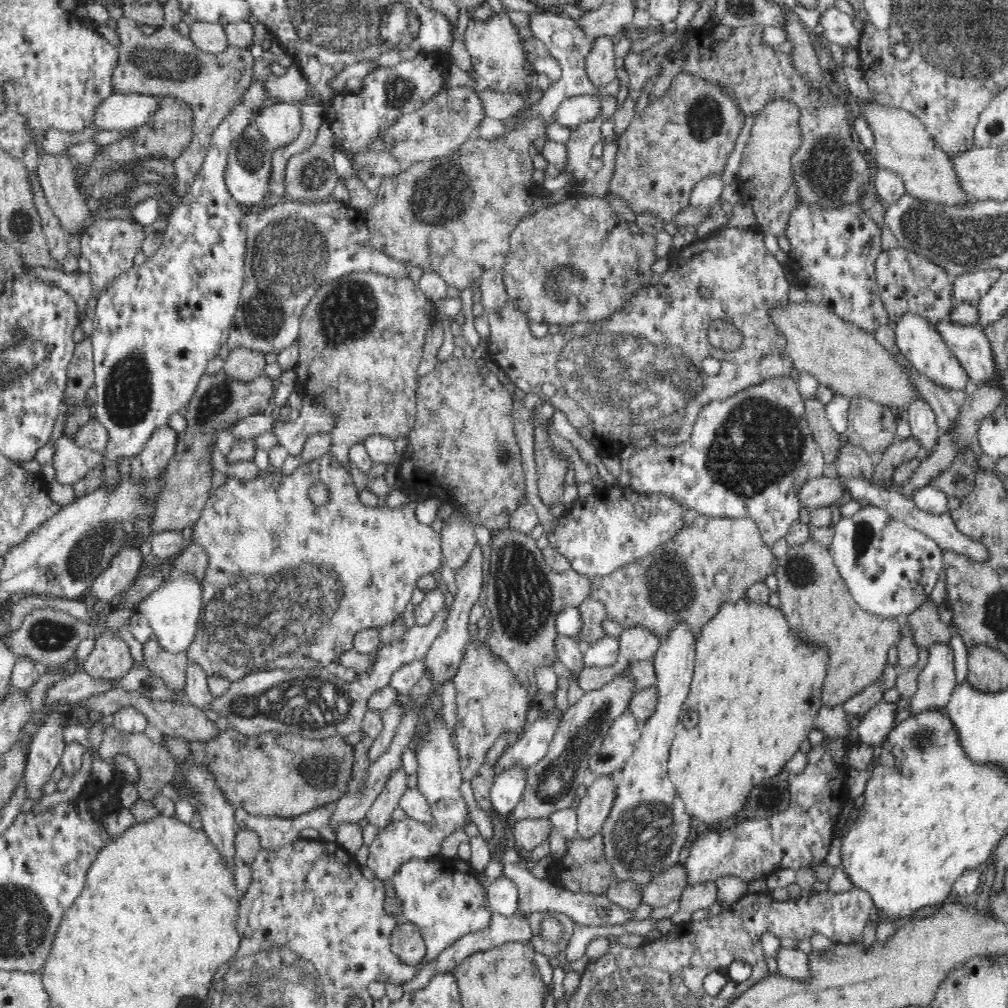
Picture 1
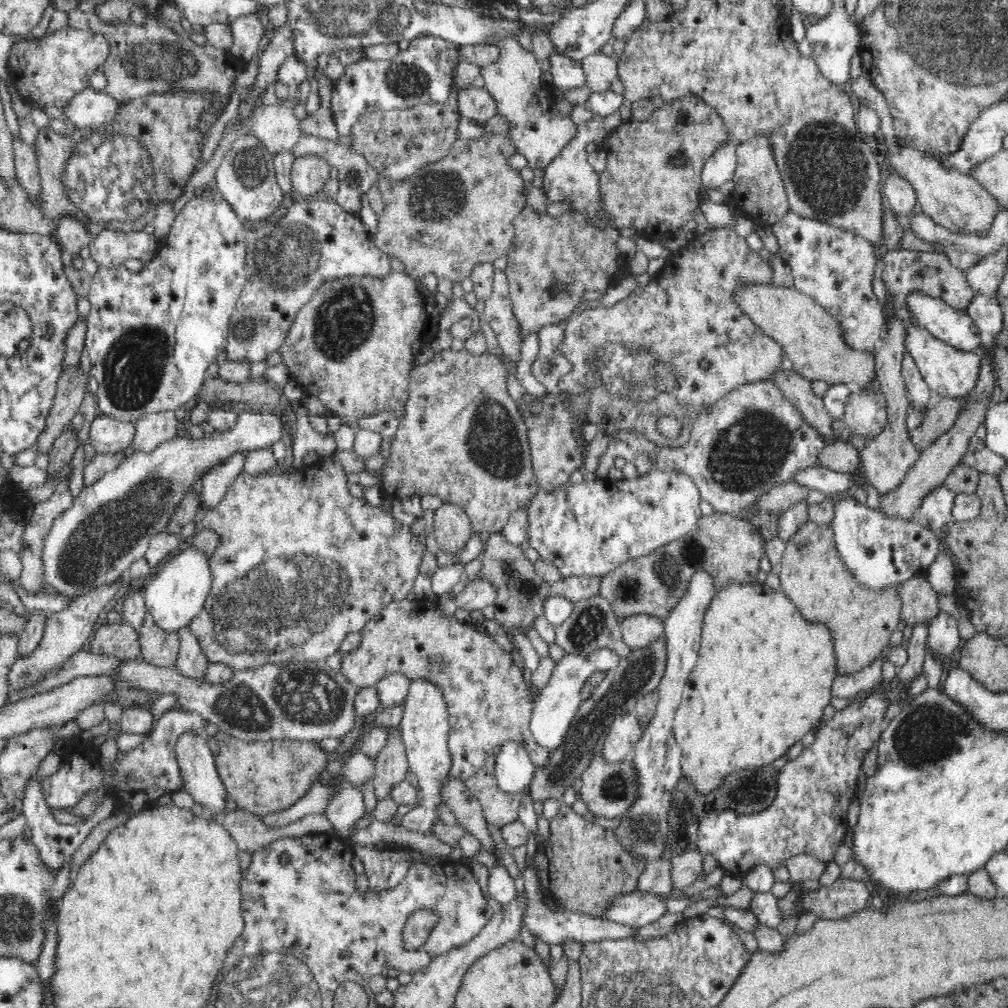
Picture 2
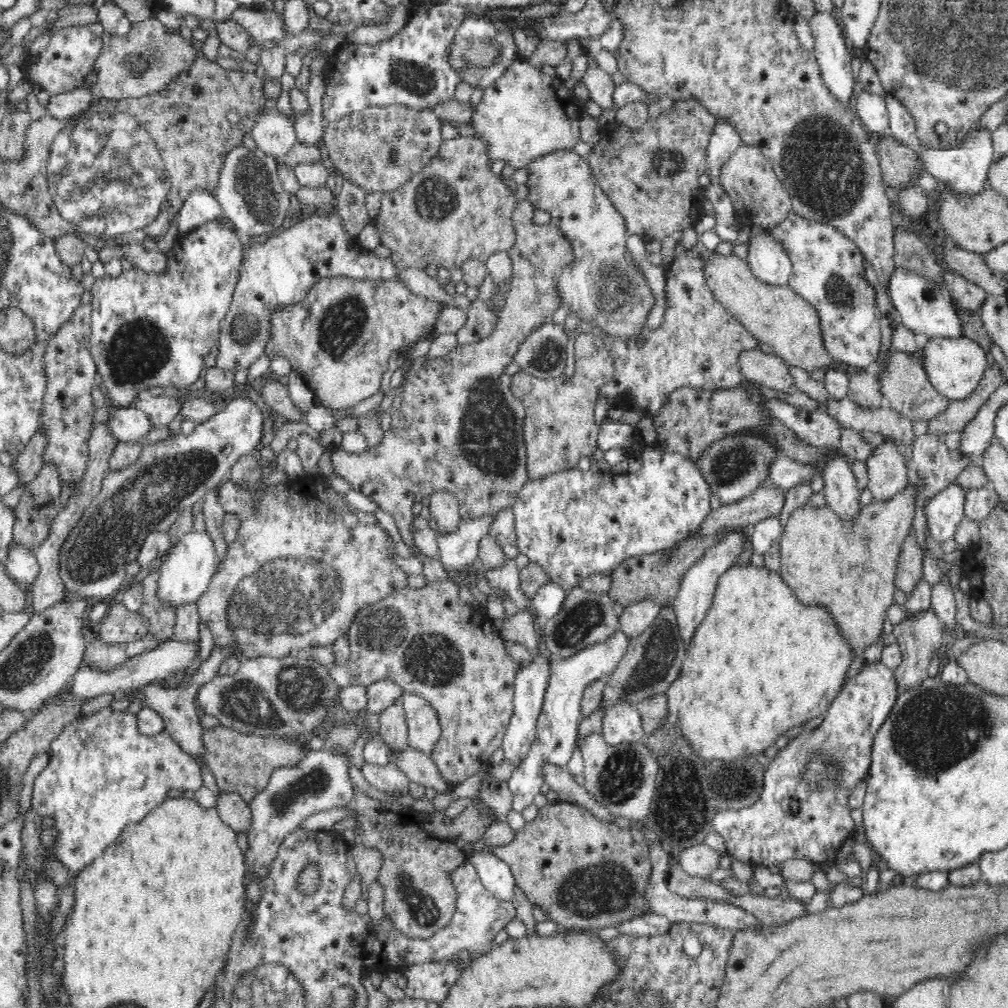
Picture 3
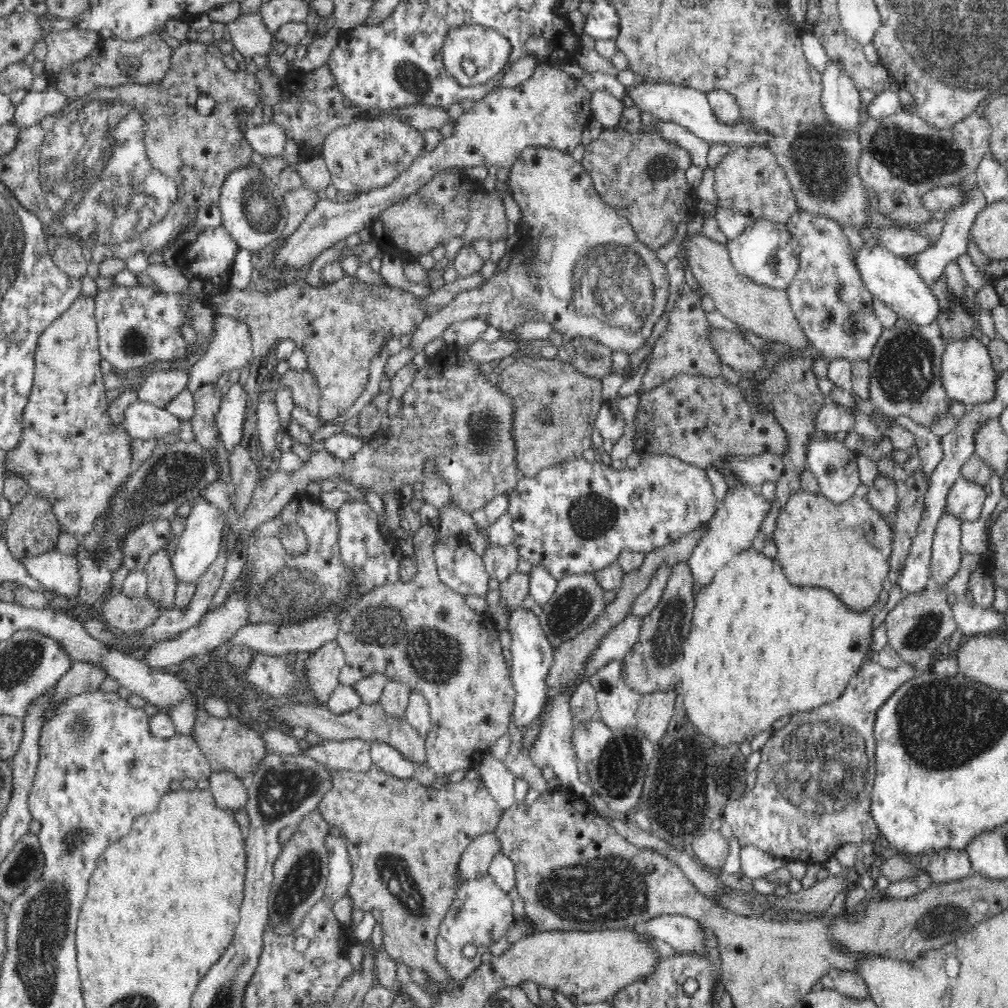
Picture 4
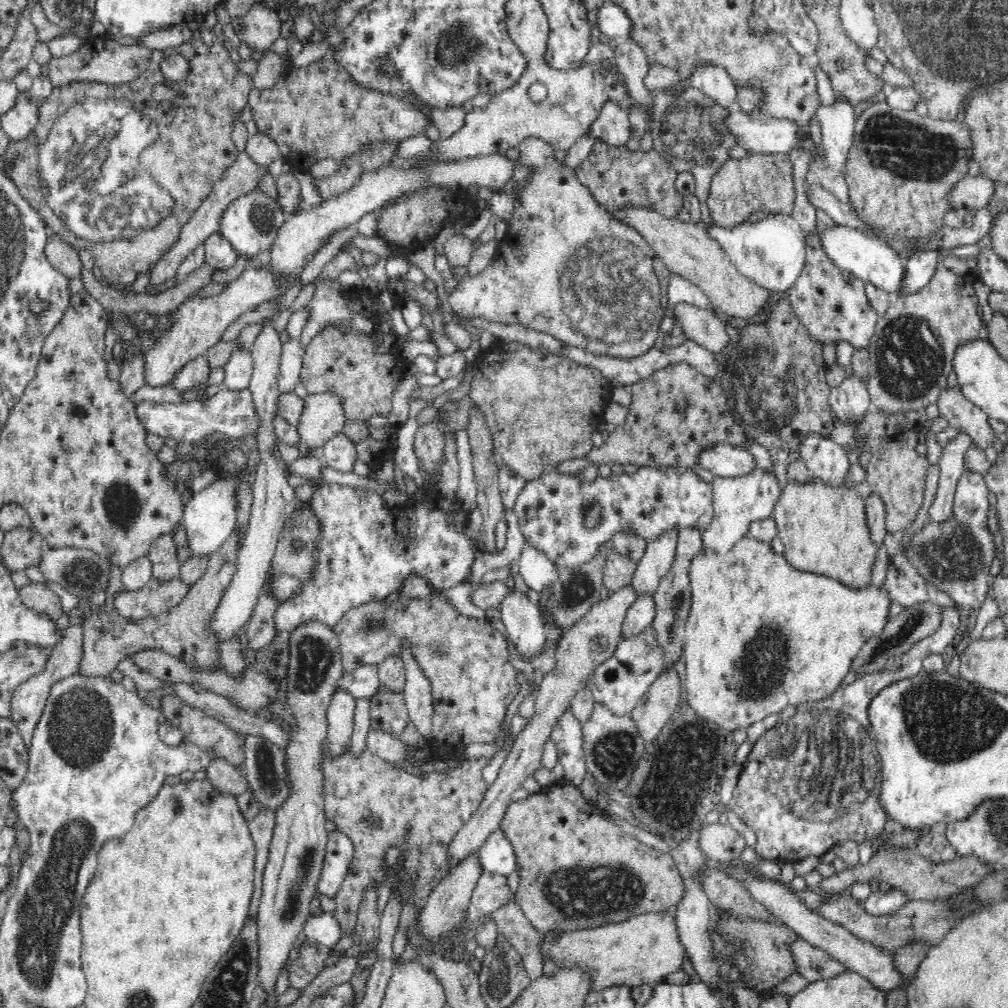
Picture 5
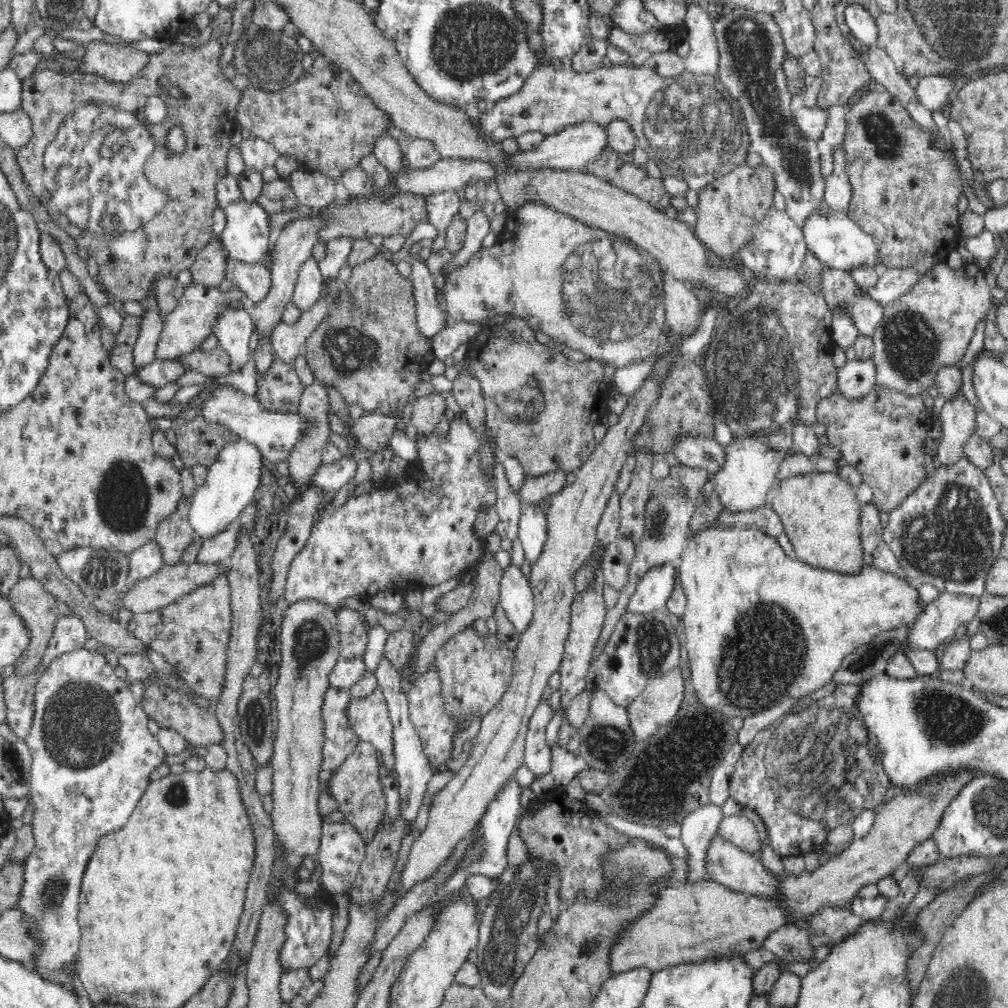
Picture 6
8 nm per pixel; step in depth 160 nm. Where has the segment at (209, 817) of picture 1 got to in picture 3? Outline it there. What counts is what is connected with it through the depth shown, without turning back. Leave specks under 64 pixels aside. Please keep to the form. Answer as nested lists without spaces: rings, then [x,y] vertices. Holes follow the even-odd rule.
[[[236,643],[215,644],[214,648],[212,648],[212,652],[210,652],[210,656],[208,656],[206,660],[202,660],[202,664],[194,670],[194,674],[186,680],[184,686],[176,685],[175,687],[163,688],[160,684],[154,684],[154,682],[150,681],[149,683],[130,690],[130,693],[134,692],[134,696],[136,696],[140,702],[144,702],[143,706],[145,706],[145,708],[157,712],[163,718],[165,730],[168,731],[168,734],[170,734],[185,751],[192,753],[198,762],[202,760],[202,756],[205,754],[203,742],[201,741],[203,729],[200,726],[200,708],[197,706],[196,700],[200,692],[200,686],[207,685],[210,680],[218,675],[220,664],[222,664],[228,656],[235,654],[236,650],[239,650],[239,646],[236,645]]]

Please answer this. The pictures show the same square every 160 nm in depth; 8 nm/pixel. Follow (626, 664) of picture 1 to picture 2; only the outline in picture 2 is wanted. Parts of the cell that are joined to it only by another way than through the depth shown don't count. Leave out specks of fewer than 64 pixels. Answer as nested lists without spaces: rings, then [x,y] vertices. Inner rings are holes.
[[[632,615],[621,623],[624,642],[631,650],[640,650],[664,637],[664,621],[650,615]]]

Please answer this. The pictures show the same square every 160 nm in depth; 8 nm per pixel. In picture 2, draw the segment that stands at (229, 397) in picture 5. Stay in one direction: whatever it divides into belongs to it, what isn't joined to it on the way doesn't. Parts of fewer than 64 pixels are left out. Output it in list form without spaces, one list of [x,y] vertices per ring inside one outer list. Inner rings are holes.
[[[96,417],[90,426],[91,447],[98,453],[117,453],[128,448],[135,434],[135,425],[112,417]]]

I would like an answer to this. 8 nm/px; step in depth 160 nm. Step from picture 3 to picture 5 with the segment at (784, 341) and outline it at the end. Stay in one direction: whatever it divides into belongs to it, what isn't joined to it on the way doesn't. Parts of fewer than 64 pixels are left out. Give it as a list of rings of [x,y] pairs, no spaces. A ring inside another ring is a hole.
[[[634,203],[608,211],[611,218],[633,228],[648,242],[654,249],[654,256],[665,268],[698,285],[709,297],[708,303],[718,311],[733,318],[754,317],[763,311],[763,306],[767,304],[767,298],[772,292],[740,274],[726,251],[704,232],[700,223],[691,220],[682,222],[678,217],[667,217],[650,207]]]

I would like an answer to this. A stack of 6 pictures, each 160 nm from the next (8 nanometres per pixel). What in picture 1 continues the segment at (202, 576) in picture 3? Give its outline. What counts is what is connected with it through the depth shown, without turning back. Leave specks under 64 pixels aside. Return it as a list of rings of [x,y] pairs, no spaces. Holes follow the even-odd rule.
[[[175,571],[167,581],[151,592],[137,607],[136,614],[140,614],[145,618],[152,627],[153,636],[163,646],[164,650],[169,653],[186,653],[189,646],[193,643],[193,639],[197,633],[198,621],[200,621],[203,589],[198,579],[194,575],[189,575],[187,572]]]

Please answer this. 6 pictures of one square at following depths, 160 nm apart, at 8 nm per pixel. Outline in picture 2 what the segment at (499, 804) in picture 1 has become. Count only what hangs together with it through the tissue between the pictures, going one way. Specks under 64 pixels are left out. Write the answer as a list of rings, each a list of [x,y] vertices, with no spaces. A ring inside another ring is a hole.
[[[513,740],[501,745],[494,760],[494,772],[496,785],[513,799],[529,786],[534,776],[535,764],[523,743]]]

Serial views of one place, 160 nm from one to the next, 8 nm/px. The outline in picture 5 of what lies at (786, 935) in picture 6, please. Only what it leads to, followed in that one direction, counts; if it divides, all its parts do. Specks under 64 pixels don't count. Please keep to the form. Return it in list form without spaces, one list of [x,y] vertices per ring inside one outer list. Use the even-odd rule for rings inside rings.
[[[796,937],[790,942],[788,951],[792,955],[795,972],[810,982],[830,978],[845,969],[845,965],[828,952],[810,945],[806,939]]]

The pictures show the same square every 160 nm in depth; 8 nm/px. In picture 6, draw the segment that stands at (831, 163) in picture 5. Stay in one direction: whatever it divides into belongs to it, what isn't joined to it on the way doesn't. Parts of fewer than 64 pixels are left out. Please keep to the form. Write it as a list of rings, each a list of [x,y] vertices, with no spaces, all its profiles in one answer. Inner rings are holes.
[[[843,143],[838,144],[832,151],[834,170],[825,178],[825,193],[823,199],[832,213],[847,216],[852,202],[852,185],[845,169],[845,152]]]

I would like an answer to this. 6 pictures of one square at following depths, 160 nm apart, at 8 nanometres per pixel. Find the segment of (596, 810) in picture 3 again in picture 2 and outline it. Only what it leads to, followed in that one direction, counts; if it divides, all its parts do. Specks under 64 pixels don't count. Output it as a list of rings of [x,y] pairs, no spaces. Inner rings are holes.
[[[402,599],[391,602],[380,614],[369,619],[360,633],[361,645],[355,651],[344,653],[342,659],[341,673],[352,684],[362,689],[374,687],[384,676],[402,673],[412,681],[428,680],[441,689],[448,707],[448,748],[452,755],[452,777],[467,782],[472,774],[484,768],[494,752],[494,746],[513,740],[523,743],[535,766],[548,764],[548,751],[538,746],[531,736],[529,724],[534,703],[522,678],[523,673],[512,661],[510,652],[502,650],[490,637],[472,628],[468,630],[456,620],[442,618],[432,602],[420,604],[420,600],[410,602]]]

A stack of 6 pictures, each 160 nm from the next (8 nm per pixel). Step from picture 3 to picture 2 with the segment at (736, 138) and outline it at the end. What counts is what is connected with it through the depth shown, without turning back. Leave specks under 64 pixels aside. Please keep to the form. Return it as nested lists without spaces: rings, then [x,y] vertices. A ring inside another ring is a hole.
[[[732,144],[719,148],[706,162],[700,176],[700,202],[710,200],[708,191],[718,189],[733,178],[736,166],[736,151]]]

